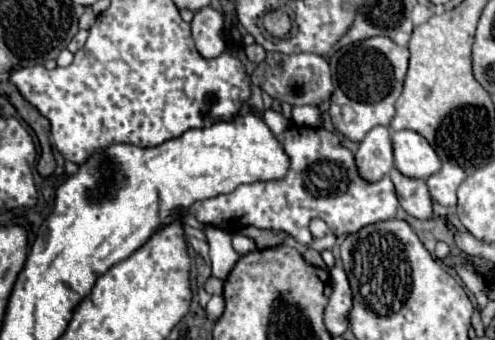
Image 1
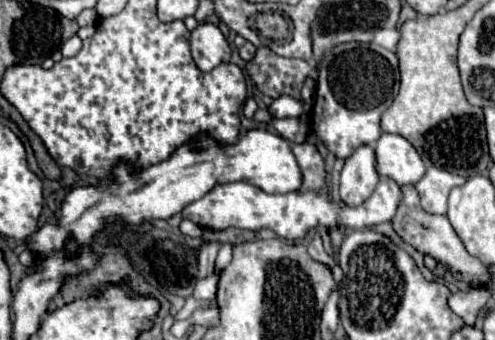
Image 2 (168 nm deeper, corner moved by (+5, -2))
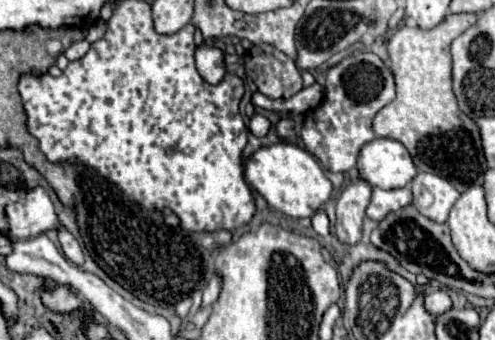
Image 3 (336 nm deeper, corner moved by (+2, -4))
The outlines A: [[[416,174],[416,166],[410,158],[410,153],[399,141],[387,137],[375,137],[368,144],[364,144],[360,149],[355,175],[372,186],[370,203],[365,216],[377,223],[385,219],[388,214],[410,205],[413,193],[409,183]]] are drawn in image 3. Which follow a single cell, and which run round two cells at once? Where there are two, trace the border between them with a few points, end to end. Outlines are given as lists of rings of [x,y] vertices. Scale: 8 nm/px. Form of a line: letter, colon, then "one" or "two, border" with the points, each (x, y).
A: two, border (408, 186), (389, 189), (377, 186), (372, 188)

